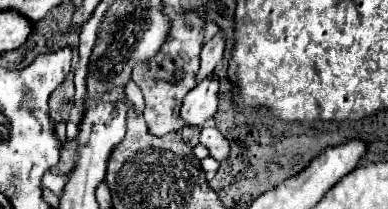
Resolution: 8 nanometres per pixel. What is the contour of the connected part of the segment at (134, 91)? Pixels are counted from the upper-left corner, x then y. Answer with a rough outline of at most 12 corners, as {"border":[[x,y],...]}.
{"border":[[136,83],[126,87],[128,99],[136,111],[144,111],[144,97]]}

